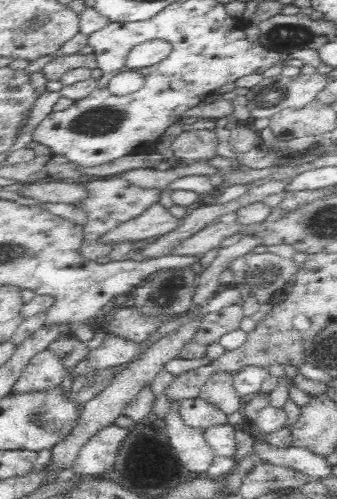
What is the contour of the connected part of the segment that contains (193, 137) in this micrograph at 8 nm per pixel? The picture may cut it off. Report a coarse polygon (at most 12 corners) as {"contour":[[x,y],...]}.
{"contour":[[212,130],[183,131],[172,143],[185,166],[217,156]]}

